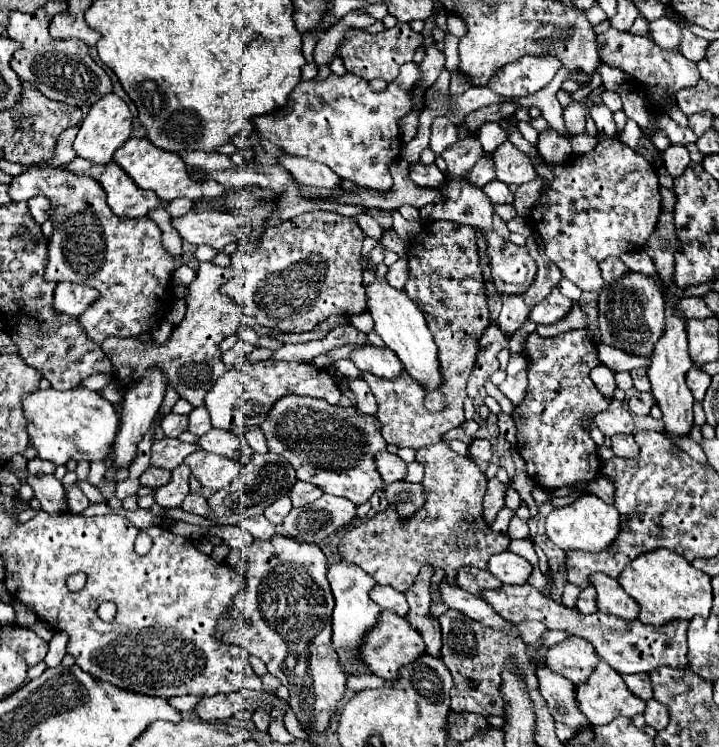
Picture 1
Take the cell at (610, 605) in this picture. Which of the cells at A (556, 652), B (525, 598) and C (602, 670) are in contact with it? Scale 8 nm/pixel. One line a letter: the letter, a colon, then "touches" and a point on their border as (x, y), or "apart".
A: apart
B: touches (616, 616)
C: apart

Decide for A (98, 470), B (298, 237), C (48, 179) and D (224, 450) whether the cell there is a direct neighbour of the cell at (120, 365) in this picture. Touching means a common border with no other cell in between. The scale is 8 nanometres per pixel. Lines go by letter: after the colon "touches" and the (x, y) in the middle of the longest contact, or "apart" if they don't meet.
A: apart
B: touches (230, 296)
C: touches (117, 337)
D: apart

